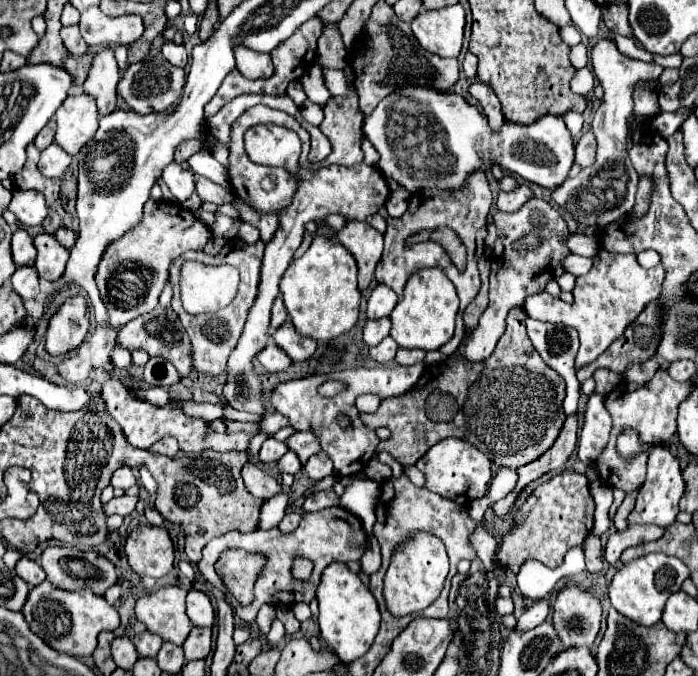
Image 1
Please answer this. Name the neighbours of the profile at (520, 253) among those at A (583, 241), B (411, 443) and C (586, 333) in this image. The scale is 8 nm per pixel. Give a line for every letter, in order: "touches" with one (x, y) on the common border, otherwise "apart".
A: touches (564, 244)
B: touches (497, 342)
C: touches (529, 295)

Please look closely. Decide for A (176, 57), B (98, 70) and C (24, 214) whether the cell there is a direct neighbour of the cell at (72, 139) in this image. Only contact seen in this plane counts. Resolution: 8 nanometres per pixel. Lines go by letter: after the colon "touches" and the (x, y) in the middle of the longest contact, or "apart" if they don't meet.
A: apart
B: touches (93, 99)
C: apart

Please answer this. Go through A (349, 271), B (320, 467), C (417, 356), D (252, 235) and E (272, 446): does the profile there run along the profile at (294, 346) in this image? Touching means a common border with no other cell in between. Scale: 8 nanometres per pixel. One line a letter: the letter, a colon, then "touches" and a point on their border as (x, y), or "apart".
A: touches (300, 333)
B: apart
C: apart
D: apart
E: apart

